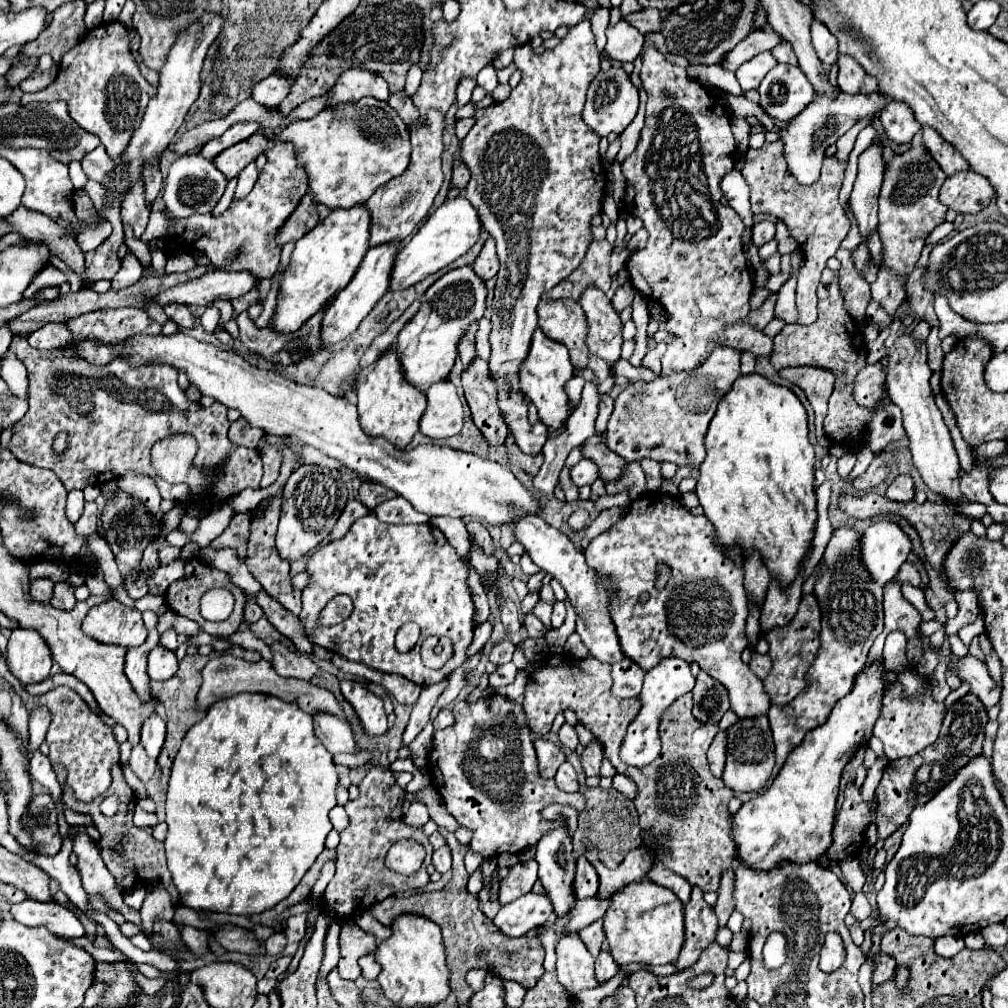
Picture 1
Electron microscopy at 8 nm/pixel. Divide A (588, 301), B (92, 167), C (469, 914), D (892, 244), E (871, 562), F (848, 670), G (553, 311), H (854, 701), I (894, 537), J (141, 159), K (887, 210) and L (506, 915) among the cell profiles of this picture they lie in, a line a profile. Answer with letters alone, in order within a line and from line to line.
A
B
C
D K
E I
F
G
H
J
L

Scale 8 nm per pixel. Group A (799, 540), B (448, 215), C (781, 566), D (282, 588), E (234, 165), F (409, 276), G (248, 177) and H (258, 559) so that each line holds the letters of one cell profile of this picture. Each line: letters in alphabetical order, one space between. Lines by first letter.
A C
B F
D H
E
G

